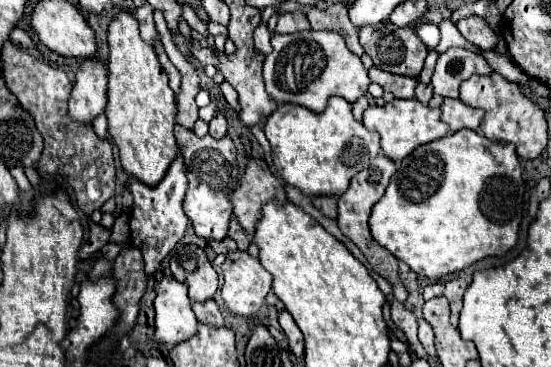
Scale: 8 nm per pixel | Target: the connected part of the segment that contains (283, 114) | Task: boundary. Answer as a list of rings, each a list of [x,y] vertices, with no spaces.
[[[331,96],[329,104],[323,114],[311,114],[311,110],[297,106],[297,104],[283,104],[271,114],[265,122],[265,136],[271,144],[271,156],[273,156],[273,166],[279,178],[289,184],[299,188],[305,196],[341,196],[351,178],[369,166],[375,156],[379,156],[379,136],[377,132],[369,132],[361,122],[357,122],[351,114],[351,104],[345,98]]]

